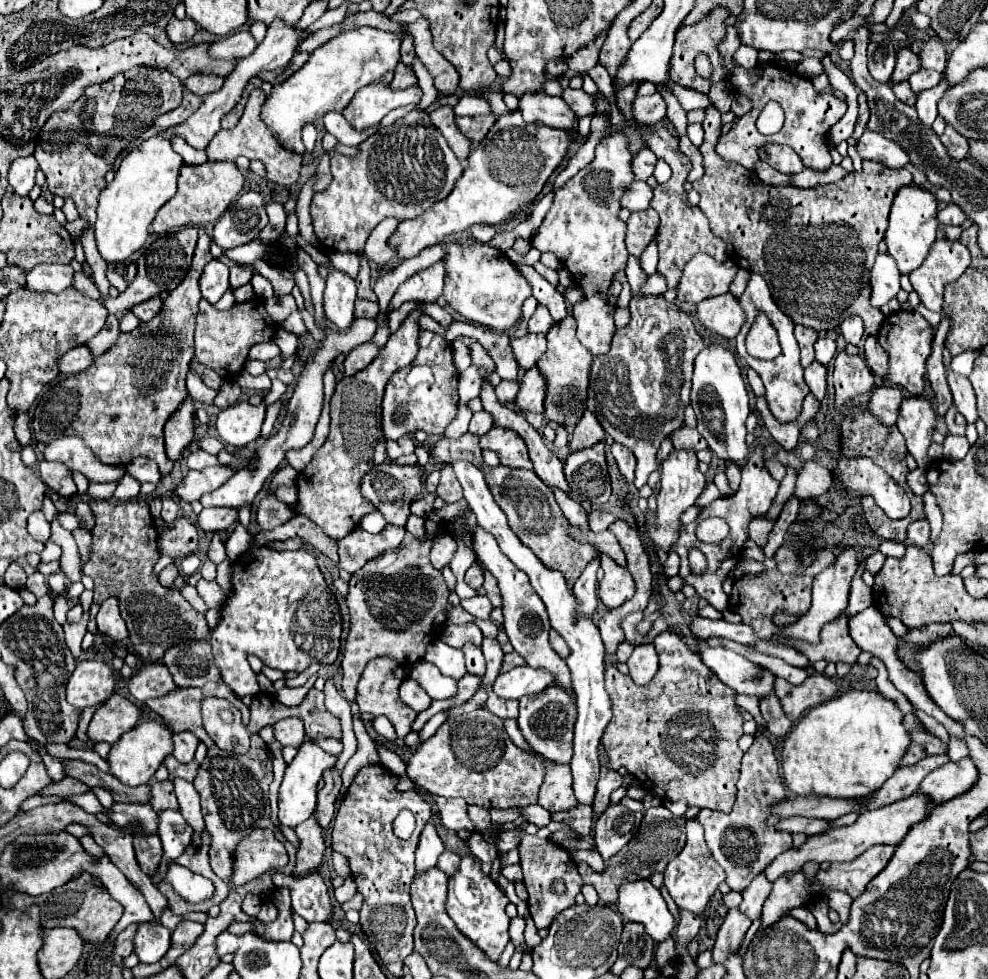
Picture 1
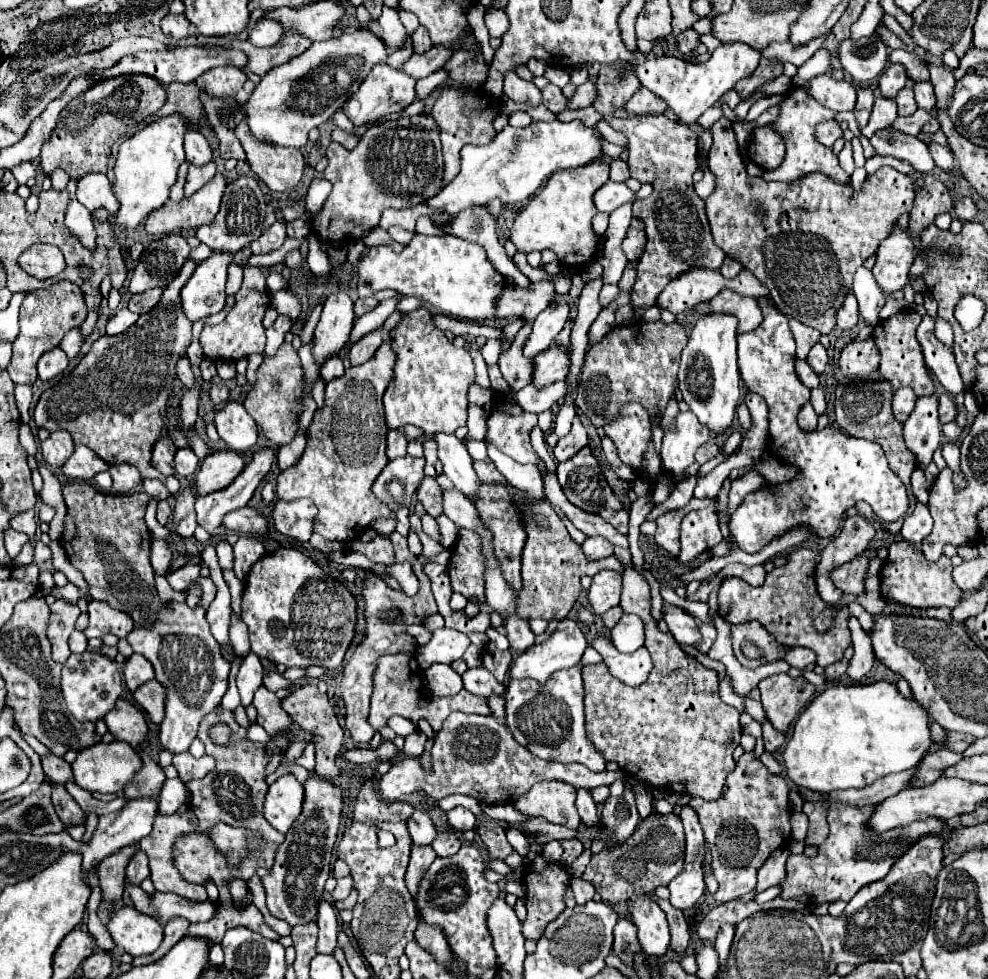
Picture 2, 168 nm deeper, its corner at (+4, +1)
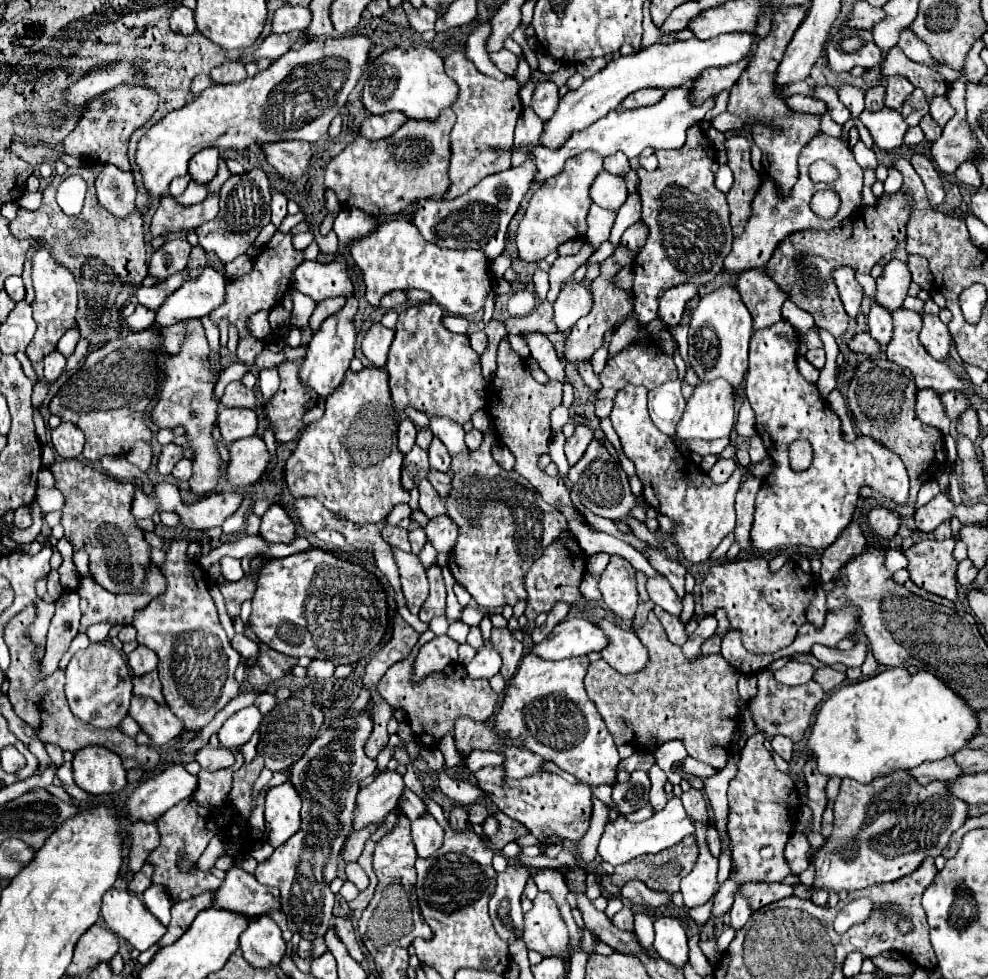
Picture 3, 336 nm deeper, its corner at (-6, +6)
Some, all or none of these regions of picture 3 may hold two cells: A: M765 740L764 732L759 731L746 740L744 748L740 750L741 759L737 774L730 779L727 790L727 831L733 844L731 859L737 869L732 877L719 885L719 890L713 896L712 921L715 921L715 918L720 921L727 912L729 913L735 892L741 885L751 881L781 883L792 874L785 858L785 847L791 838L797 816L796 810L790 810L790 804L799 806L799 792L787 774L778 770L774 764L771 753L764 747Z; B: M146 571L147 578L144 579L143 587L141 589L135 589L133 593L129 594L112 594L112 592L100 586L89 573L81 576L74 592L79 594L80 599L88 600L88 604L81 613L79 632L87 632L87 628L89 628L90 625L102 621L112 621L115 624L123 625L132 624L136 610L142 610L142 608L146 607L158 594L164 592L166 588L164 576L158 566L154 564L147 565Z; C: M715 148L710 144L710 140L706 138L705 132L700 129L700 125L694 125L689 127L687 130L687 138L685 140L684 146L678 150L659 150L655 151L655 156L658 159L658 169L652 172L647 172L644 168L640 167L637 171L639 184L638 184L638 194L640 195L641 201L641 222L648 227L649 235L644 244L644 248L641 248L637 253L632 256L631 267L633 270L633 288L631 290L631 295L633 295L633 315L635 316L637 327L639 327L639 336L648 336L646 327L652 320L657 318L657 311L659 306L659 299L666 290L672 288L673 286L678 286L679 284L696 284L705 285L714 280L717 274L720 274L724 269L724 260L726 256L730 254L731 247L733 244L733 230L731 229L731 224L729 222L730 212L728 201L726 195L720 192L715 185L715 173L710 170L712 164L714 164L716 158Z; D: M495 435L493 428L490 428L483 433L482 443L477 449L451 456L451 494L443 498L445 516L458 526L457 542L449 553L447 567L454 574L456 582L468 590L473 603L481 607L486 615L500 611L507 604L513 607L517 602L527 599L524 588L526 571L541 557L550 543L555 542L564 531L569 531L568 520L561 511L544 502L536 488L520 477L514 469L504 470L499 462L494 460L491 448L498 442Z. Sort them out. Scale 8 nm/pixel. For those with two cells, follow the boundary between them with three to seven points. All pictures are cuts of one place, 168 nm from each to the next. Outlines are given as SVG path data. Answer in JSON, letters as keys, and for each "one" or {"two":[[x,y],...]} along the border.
{"A":"one","B":"one","C":"one","D":"one"}

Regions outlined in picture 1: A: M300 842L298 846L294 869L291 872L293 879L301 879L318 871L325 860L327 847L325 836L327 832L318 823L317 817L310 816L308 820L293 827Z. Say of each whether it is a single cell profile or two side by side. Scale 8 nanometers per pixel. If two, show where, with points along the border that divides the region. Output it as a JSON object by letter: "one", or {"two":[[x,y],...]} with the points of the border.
{"A":"one"}

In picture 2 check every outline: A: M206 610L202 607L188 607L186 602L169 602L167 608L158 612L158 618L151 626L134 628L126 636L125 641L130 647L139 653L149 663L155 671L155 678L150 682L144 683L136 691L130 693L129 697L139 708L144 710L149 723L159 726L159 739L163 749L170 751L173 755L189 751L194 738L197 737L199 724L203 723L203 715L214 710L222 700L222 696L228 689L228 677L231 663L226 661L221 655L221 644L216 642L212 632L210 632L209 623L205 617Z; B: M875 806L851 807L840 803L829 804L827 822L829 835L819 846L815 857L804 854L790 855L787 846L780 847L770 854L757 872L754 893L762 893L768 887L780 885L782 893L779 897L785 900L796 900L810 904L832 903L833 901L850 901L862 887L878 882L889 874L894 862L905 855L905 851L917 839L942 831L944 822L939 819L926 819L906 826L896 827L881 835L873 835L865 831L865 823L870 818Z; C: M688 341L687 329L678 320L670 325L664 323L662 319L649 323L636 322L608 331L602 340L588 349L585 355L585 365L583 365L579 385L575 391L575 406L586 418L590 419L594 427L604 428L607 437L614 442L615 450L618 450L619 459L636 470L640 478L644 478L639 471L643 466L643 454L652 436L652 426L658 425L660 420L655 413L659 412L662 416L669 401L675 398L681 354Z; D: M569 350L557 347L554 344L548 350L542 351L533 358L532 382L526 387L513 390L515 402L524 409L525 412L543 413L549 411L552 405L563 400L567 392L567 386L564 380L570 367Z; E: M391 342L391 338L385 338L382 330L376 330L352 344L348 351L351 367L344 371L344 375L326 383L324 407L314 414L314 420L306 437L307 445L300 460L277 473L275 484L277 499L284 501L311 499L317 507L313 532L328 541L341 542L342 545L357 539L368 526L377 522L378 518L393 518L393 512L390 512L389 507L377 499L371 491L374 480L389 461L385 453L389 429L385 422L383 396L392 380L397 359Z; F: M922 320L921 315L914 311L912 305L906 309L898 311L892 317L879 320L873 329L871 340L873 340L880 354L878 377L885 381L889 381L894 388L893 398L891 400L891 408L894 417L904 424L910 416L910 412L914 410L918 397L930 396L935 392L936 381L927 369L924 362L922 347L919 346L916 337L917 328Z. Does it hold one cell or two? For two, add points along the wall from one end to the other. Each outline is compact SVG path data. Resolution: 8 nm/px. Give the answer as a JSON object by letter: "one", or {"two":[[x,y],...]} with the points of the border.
{"A":{"two":[[155,677],[165,691],[164,717],[159,726]]},"B":{"two":[[789,854],[784,863],[785,877],[779,884]]},"C":{"two":[[653,424],[649,420],[645,408],[639,402],[633,401],[628,402],[603,427]]},"D":{"two":[[562,380],[545,386],[542,389],[537,389],[530,384]]},"E":{"two":[[385,338],[368,360],[351,366]]},"F":{"two":[[894,389],[908,386],[918,396]]}}

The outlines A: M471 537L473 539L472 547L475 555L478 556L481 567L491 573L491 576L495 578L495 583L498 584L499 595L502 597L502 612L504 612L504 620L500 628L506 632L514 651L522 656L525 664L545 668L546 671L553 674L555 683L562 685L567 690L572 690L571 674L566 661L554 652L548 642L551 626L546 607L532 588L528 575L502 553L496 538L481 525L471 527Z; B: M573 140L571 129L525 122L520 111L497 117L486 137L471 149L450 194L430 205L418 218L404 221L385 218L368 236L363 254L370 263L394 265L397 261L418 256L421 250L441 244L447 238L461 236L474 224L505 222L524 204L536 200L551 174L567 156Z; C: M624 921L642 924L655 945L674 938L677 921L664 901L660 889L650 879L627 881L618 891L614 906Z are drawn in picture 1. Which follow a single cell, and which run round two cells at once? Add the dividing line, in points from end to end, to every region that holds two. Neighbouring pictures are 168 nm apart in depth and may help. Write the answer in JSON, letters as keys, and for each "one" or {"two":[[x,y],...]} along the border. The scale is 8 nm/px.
{"A":"one","B":{"two":[[401,221],[390,239],[390,245],[394,249],[398,260]]},"C":"one"}

